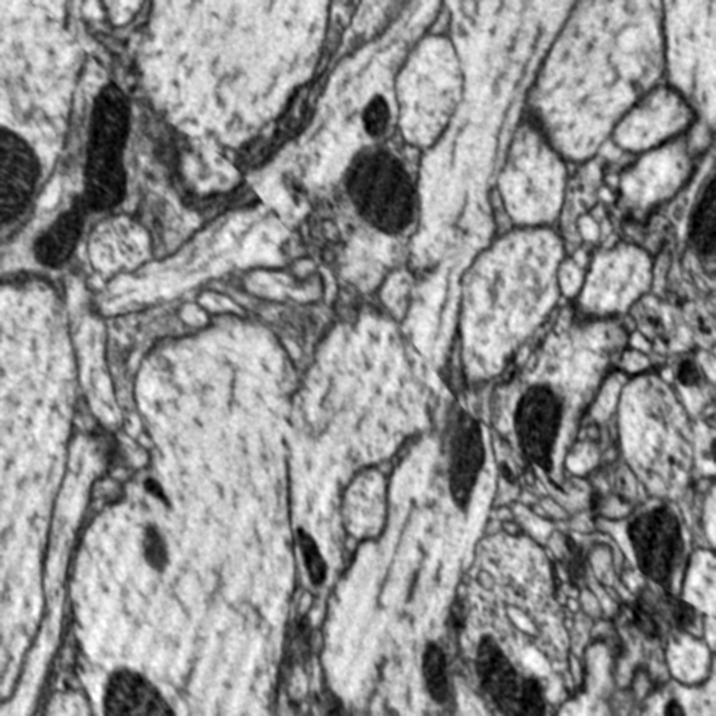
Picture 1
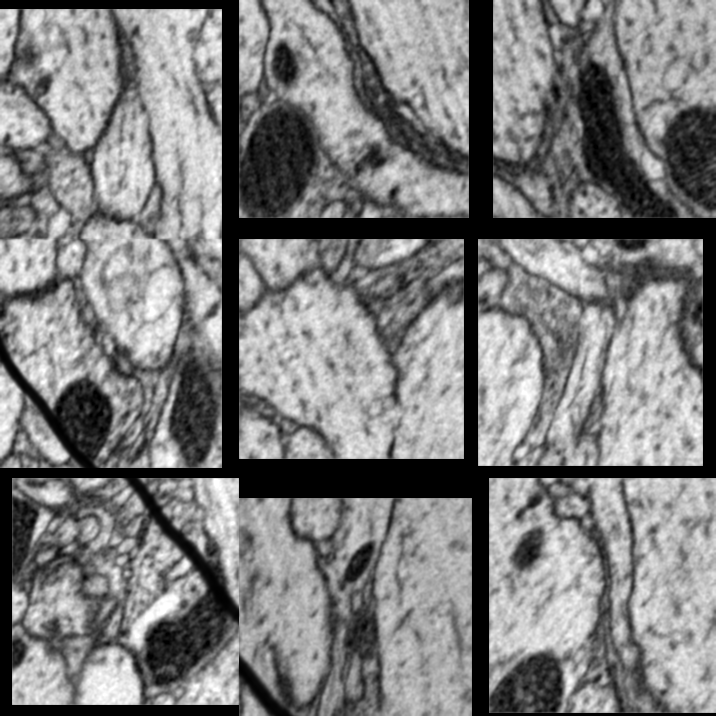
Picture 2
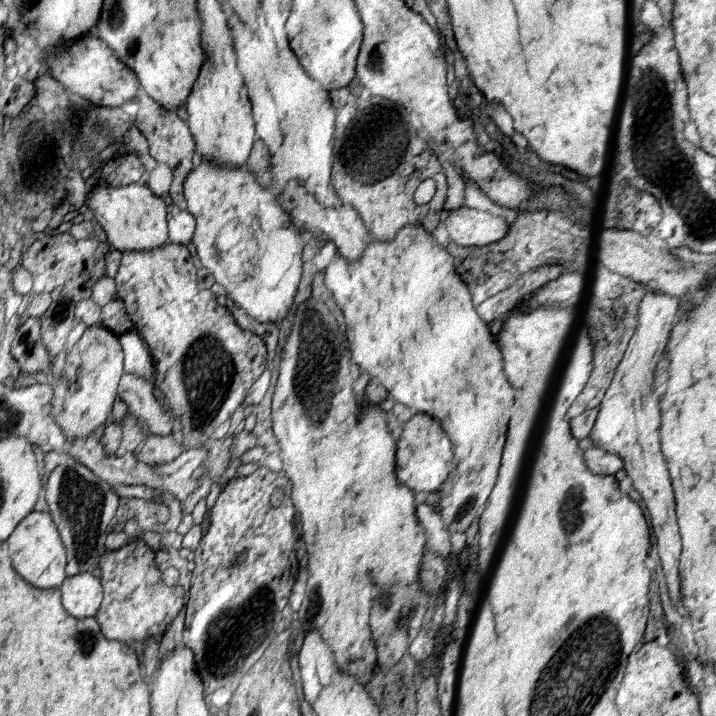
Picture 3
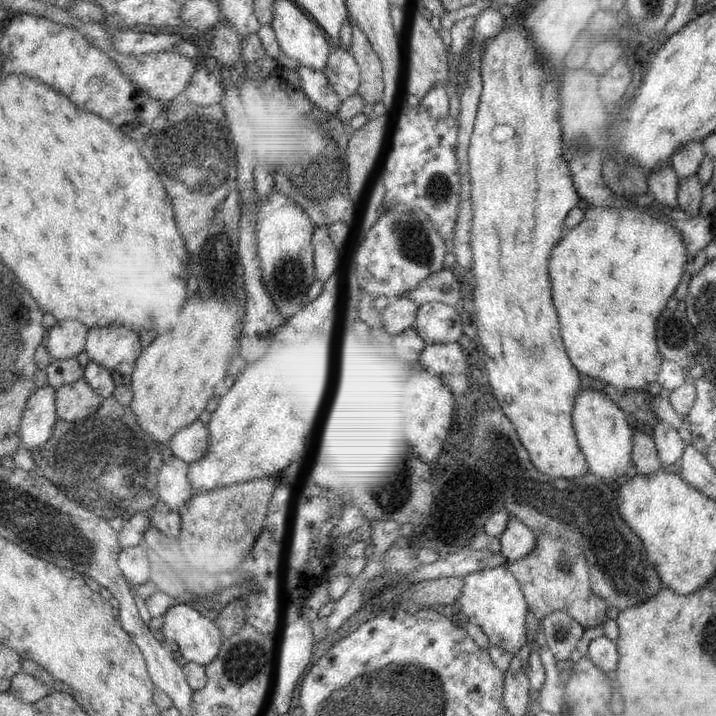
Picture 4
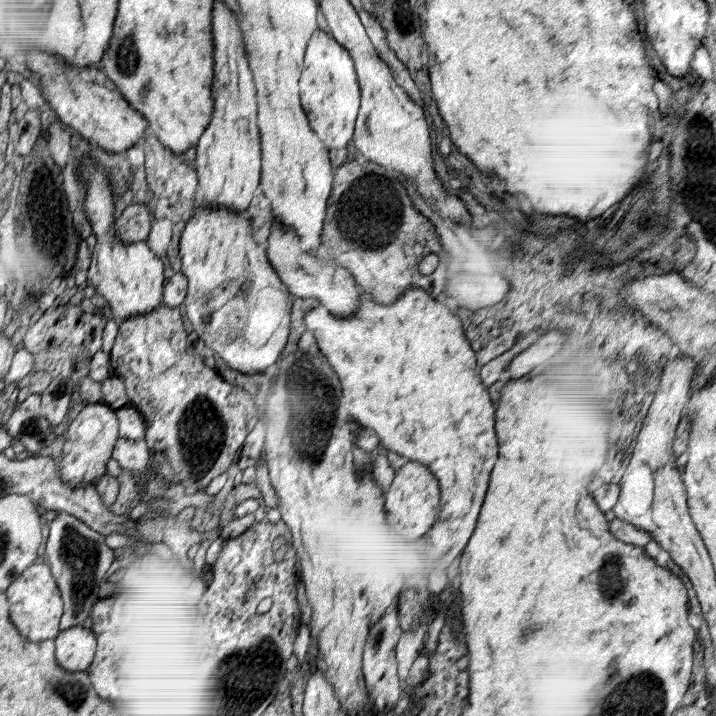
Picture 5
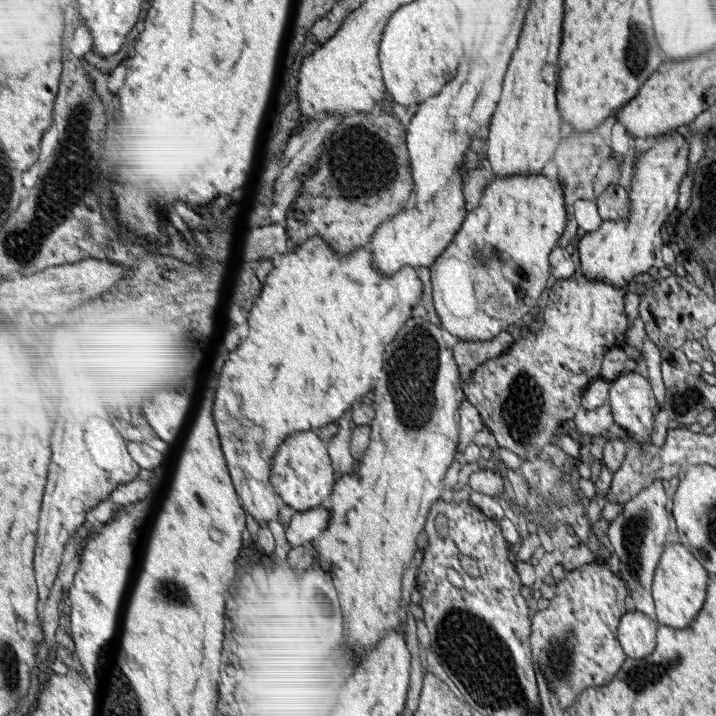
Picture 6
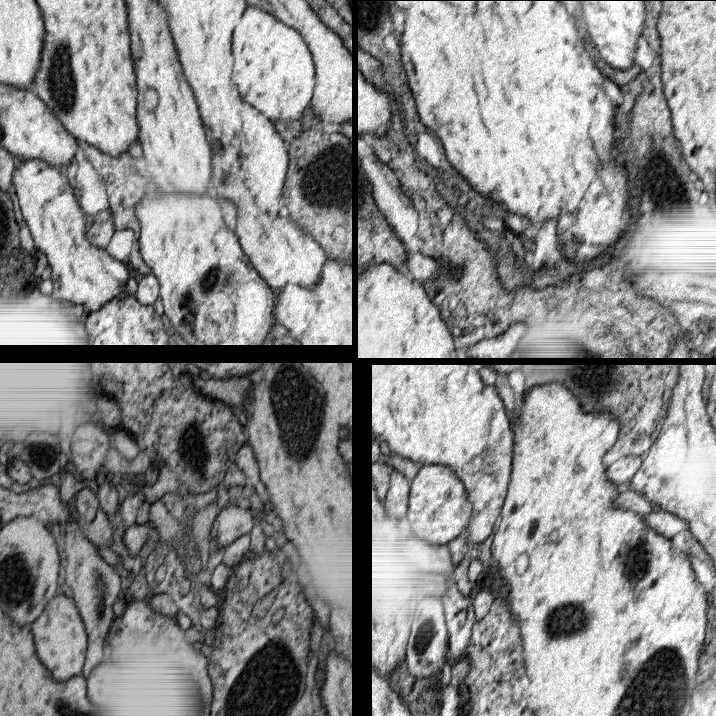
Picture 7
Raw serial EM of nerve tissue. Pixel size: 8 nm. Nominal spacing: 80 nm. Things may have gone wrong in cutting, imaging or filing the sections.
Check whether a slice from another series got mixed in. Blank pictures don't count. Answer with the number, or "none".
4

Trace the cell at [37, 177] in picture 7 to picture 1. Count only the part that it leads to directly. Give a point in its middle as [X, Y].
[616, 278]

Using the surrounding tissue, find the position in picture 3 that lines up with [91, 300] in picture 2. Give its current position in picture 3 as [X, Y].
[205, 272]

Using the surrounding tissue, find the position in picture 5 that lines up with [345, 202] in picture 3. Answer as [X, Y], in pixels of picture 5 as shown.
[335, 271]

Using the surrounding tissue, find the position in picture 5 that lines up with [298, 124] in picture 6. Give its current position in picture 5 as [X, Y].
[433, 173]

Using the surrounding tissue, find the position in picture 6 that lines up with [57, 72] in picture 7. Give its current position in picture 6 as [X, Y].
[636, 35]

